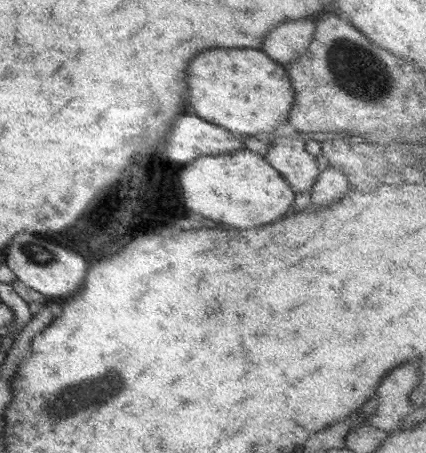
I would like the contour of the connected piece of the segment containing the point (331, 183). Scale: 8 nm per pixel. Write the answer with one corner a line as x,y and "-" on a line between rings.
332,166
320,171
313,189
311,190
311,200
314,208
329,206
339,202
349,190
348,178

